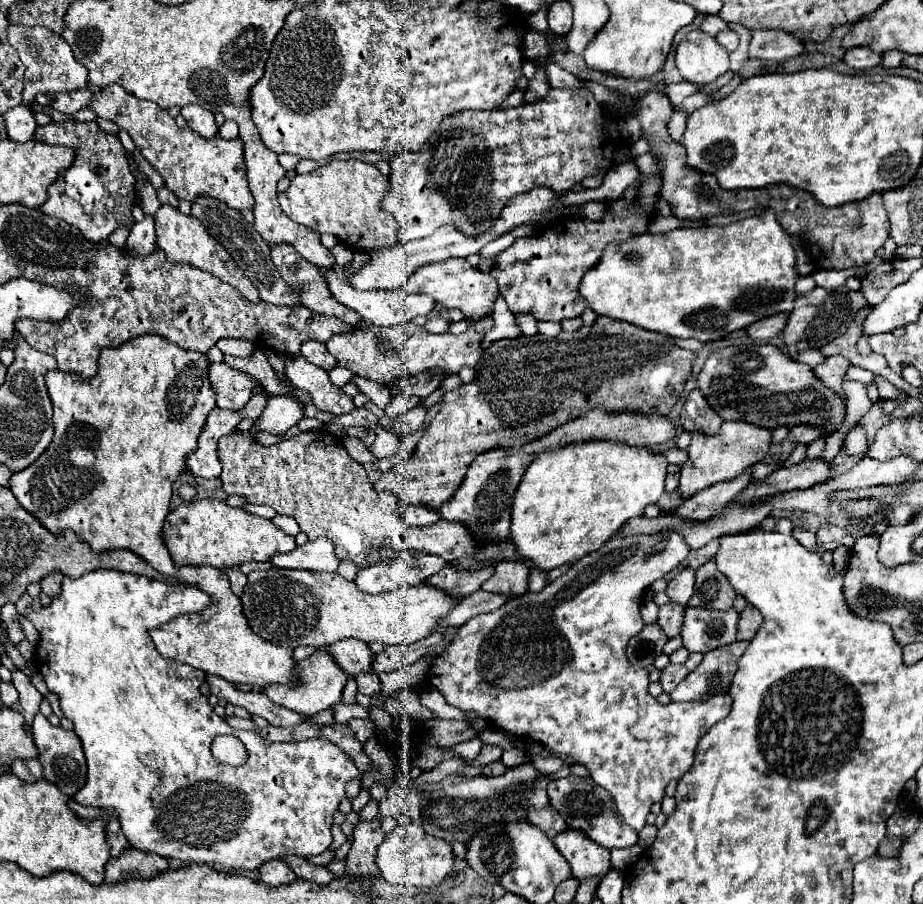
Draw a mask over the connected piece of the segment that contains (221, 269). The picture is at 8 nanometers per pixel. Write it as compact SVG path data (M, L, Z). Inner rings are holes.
M161 205L161 209L155 213L155 229L157 229L157 245L165 251L165 257L169 261L175 263L189 263L193 267L199 267L203 271L213 273L215 277L219 277L221 281L229 283L231 287L235 287L245 299L249 299L251 303L261 303L259 291L253 287L253 283L245 277L245 273L237 267L237 263L233 261L233 257L229 255L229 251L225 251L225 247L221 247L207 231L205 227L201 227L201 223L197 223L197 219L193 215L183 215L177 207L173 205Z

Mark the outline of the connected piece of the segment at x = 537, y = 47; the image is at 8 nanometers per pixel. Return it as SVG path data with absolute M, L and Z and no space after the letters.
M529 31L525 37L523 37L523 53L525 57L549 57L551 49L547 45L547 39L543 33L537 33L537 31Z

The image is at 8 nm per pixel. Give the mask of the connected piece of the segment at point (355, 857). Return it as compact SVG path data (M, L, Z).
M379 817L373 821L359 821L359 825L353 831L353 845L347 853L347 867L345 871L349 875L373 875L377 877L377 847L383 843L385 833L381 829Z

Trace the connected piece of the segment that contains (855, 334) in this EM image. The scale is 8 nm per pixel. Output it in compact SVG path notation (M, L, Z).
M867 309L859 311L857 317L855 317L855 321L851 323L851 327L847 329L845 335L833 339L829 345L825 345L825 347L819 349L821 355L825 355L825 357L829 357L829 355L843 355L843 357L847 357L853 365L865 367L865 365L867 365L867 357L861 357L861 355L857 353L855 343L857 343L859 337L861 337L861 327L863 327L863 321L865 321L865 315L867 315L867 313L869 313Z

